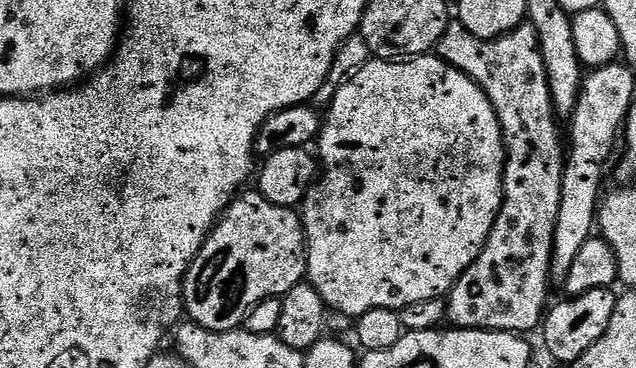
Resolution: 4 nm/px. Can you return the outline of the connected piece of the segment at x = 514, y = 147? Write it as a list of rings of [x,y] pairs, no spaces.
[[[453,20],[450,21],[448,28],[443,32],[443,36],[438,40],[435,54],[436,57],[442,58],[444,62],[449,63],[450,66],[453,66],[459,72],[466,74],[472,82],[479,84],[479,88],[483,88],[487,100],[491,100],[491,104],[497,113],[497,119],[501,125],[501,135],[505,137],[505,175],[503,176],[501,211],[497,214],[495,224],[487,236],[485,247],[481,249],[479,256],[471,264],[471,268],[467,268],[467,272],[463,272],[463,276],[459,276],[459,280],[447,295],[447,322],[450,327],[459,330],[506,330],[508,334],[525,336],[528,335],[528,330],[533,330],[536,326],[538,329],[542,325],[547,313],[547,303],[550,301],[548,298],[549,288],[551,289],[550,270],[552,268],[553,237],[555,236],[555,226],[559,215],[560,189],[563,188],[563,174],[567,155],[567,146],[563,141],[563,130],[557,127],[559,119],[557,113],[553,111],[551,88],[547,84],[547,68],[543,64],[539,36],[533,26],[522,24],[516,26],[511,33],[505,34],[501,38],[483,40],[482,38],[471,36],[471,32],[467,32],[467,28],[463,28],[461,22]]]

